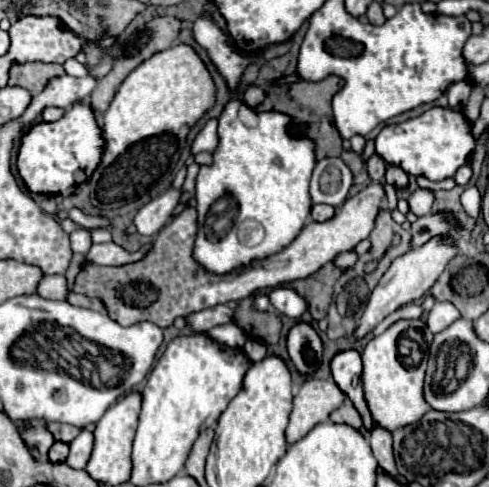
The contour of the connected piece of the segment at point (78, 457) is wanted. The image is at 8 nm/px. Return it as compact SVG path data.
M83 429L71 443L69 443L71 451L69 451L69 457L67 457L67 465L73 467L73 469L85 469L89 457L91 457L91 451L93 451L93 433Z

